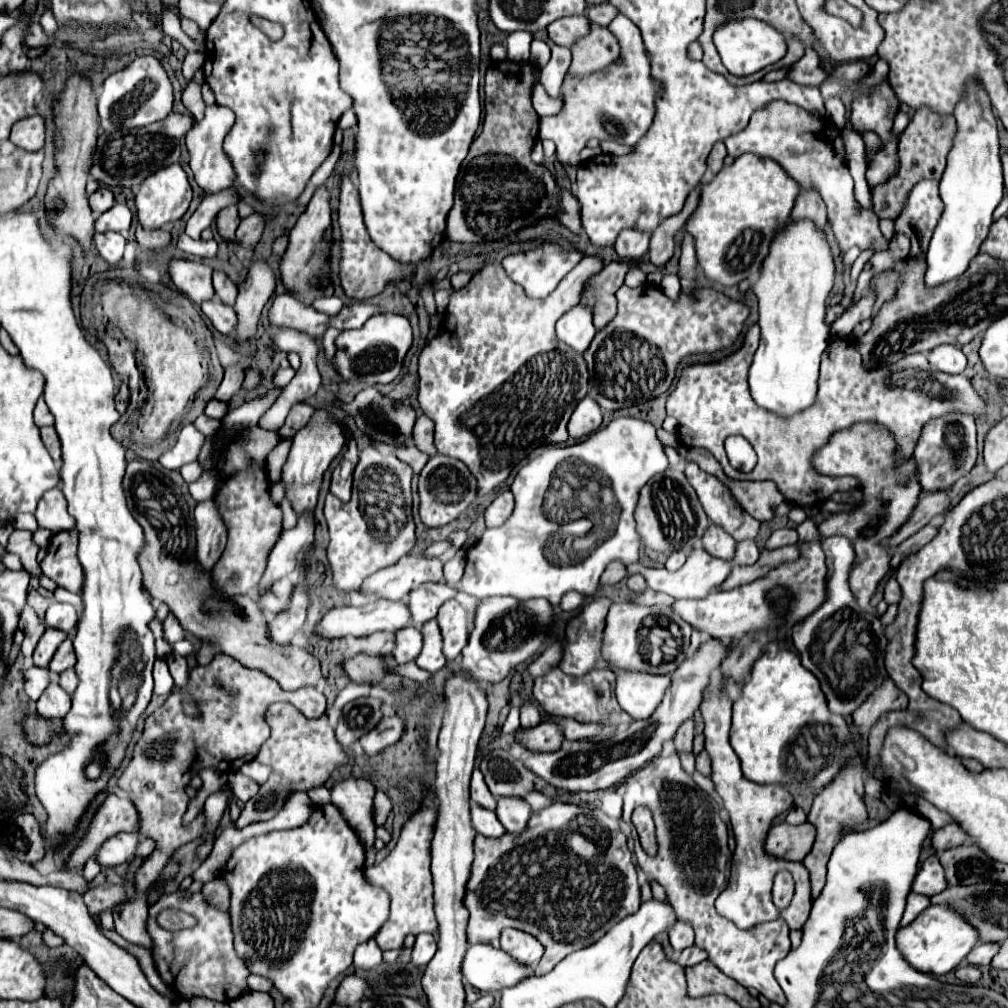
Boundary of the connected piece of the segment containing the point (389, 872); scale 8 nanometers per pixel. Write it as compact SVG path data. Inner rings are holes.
M424 790L424 800L418 812L414 812L402 826L400 838L394 846L394 850L374 866L366 866L364 876L370 884L378 884L386 888L390 894L390 918L388 922L378 930L374 940L382 950L402 948L402 942L408 934L436 934L438 922L434 916L434 892L432 892L432 878L430 878L430 840L436 828L438 818L438 802L432 794L432 790Z

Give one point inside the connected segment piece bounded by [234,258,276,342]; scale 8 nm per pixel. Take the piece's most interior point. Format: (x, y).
(260, 283)

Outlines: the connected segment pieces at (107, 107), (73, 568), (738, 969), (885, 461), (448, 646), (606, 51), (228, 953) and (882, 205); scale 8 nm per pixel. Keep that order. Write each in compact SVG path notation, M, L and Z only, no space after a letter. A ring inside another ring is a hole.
M142 56L142 58L136 58L128 68L104 80L98 96L100 126L104 128L104 132L148 126L152 122L164 120L172 112L172 102L174 102L172 84L162 64L152 56Z
M76 530L54 534L48 544L48 554L40 562L42 572L58 586L70 592L82 588L82 566L76 558Z
M672 752L670 756L658 756L642 770L636 770L636 774L630 774L618 786L618 794L624 798L622 820L632 830L638 864L646 872L648 880L658 880L664 886L666 896L674 904L678 920L690 922L690 926L694 926L694 946L706 950L708 960L744 988L756 988L770 1002L786 1006L786 996L774 978L776 962L786 958L786 954L790 952L786 922L774 920L758 924L750 930L740 930L734 922L720 916L714 908L714 900L726 888L732 860L732 854L728 850L728 828L720 820L720 808L716 800L700 790L694 784L692 776L682 770L676 752ZM638 804L648 806L654 814L660 846L656 856L648 856L642 850L638 834L630 822L632 810Z
M856 424L850 430L836 432L830 442L814 456L814 466L822 474L830 476L856 476L862 482L864 492L864 504L850 512L850 514L834 514L826 522L820 524L818 530L822 530L822 536L834 536L842 534L854 542L856 550L856 562L850 572L850 588L854 596L858 598L858 604L868 610L868 602L872 594L876 592L880 580L888 572L890 556L880 546L886 538L890 538L910 516L918 496L922 494L916 480L910 480L910 484L902 484L902 478L914 468L914 460L910 458L902 466L894 466L892 460L894 454L894 440L882 426L876 424Z
M450 600L442 604L436 620L444 638L444 654L448 660L454 660L468 642L468 612L456 600Z
M590 26L590 34L580 40L572 50L572 64L568 72L574 76L592 74L614 64L620 58L620 46L614 34L610 34L604 26Z
M182 892L164 894L154 906L150 906L148 918L148 932L154 940L154 964L160 972L162 980L176 988L180 984L180 994L188 996L206 996L218 1002L230 1002L246 990L246 976L250 974L246 964L236 956L232 946L232 930L230 930L230 916L214 910L210 904L204 902L202 894L192 894L188 898L180 898ZM164 908L178 908L182 912L192 914L198 924L194 928L184 930L164 930L158 926L156 918Z
M920 108L914 114L914 118L906 126L906 130L902 132L902 138L898 142L898 170L894 172L894 176L890 176L888 182L870 188L872 206L880 218L896 218L900 214L914 182L918 182L922 178L940 180L940 176L946 168L948 150L954 144L954 136L956 136L956 118L954 116L950 116L950 114L940 116L940 114L934 114L924 108Z

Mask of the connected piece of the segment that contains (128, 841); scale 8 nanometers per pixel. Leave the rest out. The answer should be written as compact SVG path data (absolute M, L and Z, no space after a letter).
M120 832L112 838L108 838L100 850L98 850L98 862L106 868L126 864L134 858L136 848L140 844L140 834L138 832Z

